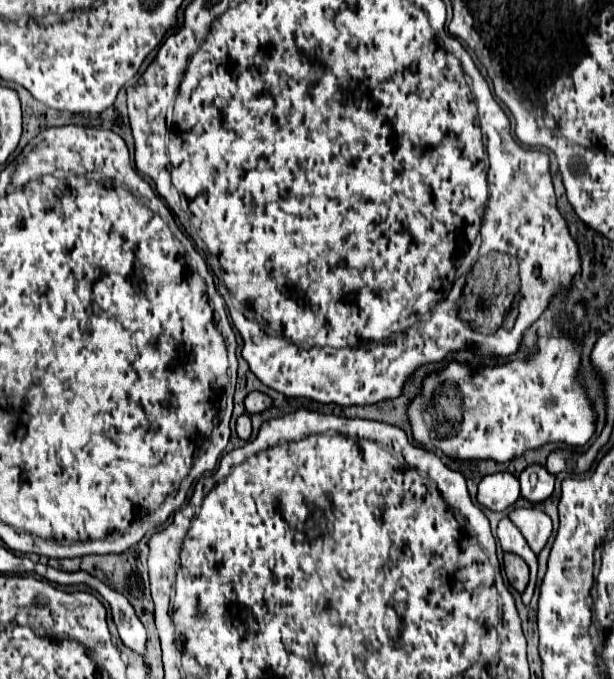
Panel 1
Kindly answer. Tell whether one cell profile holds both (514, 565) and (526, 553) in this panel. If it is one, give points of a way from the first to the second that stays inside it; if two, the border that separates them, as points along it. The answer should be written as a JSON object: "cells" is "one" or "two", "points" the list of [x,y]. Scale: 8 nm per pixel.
{"cells":"two","points":[[505,553],[519,555],[529,566],[530,581],[522,594]]}

